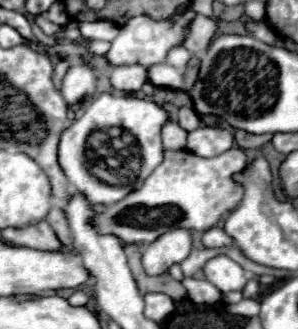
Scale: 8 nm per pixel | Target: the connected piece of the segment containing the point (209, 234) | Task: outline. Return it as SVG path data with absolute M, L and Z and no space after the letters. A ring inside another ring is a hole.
M217 226L207 230L207 232L203 232L201 242L203 242L205 248L221 248L221 246L231 246L233 244L233 240L225 234L225 230L217 228Z

